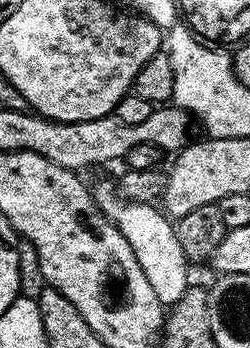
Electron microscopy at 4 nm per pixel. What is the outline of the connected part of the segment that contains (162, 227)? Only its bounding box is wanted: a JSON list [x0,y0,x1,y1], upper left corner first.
[98,191,189,305]

